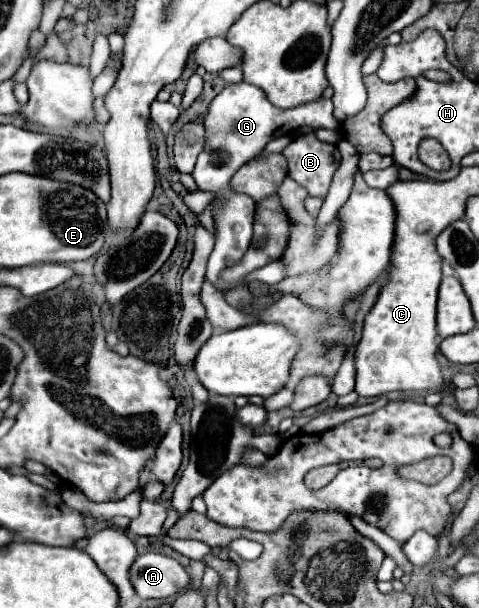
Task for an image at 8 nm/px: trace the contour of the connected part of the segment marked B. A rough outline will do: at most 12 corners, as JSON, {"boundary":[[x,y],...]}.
{"boundary":[[314,133],[282,155],[288,175],[324,199],[340,163],[338,147]]}

